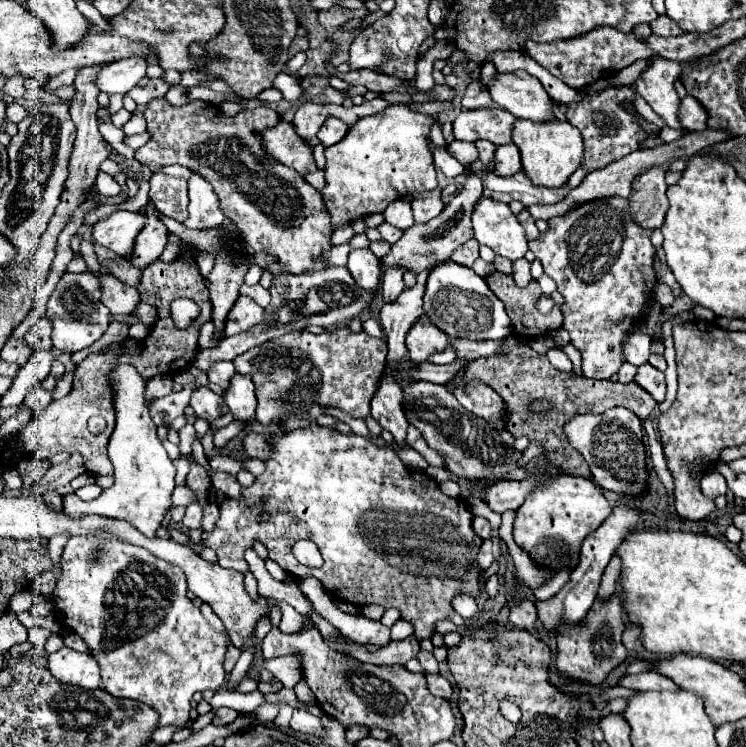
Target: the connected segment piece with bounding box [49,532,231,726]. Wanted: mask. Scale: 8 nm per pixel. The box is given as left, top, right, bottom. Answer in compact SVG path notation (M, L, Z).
M87 534L87 536L71 536L69 542L65 544L63 556L61 556L61 576L57 578L57 586L51 592L49 600L53 602L53 612L57 614L57 618L61 620L63 626L67 626L69 630L73 630L75 634L79 634L83 638L83 642L89 648L89 654L97 660L99 668L101 668L101 688L117 698L129 698L129 700L137 700L143 702L147 706L151 706L157 714L159 714L159 726L183 726L189 720L189 710L191 710L191 698L195 692L203 692L203 690L219 690L225 682L225 668L223 668L223 660L225 660L225 652L229 648L229 640L223 632L217 632L211 628L211 624L203 618L203 614L199 612L199 608L193 606L193 602L187 598L187 580L185 574L181 572L181 568L177 568L175 564L167 564L163 560L159 560L157 556L153 556L149 550L133 546L133 544L125 544L123 540L119 540L117 536L109 536L109 534Z

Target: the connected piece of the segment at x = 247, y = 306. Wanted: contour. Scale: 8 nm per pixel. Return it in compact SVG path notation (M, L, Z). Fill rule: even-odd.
M239 296L227 314L223 336L241 334L241 332L249 330L251 326L259 324L261 320L263 320L263 308L259 304L255 304L251 298Z

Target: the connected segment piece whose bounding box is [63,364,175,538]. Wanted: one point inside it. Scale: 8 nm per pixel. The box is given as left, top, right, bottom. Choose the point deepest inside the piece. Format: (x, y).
(144, 476)

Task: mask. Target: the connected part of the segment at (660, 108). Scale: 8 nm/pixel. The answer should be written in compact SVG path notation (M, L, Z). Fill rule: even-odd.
M649 58L647 62L649 66L635 80L637 94L645 98L645 102L667 122L667 126L681 128L681 124L677 124L677 108L681 98L673 86L681 74L681 64L665 58Z

